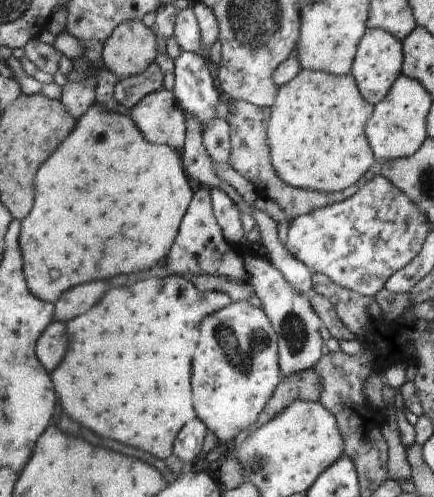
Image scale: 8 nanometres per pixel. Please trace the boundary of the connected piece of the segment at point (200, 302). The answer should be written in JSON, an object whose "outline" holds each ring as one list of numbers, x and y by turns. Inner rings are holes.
{"outline":[[172,274,165,278,150,277,140,280,134,286,110,290,106,294,106,298,90,310,88,314,82,314,80,318,68,323,70,328,70,356,66,356,66,364,62,364,62,368,58,368,58,372,51,373,66,414,72,416,74,420,78,420,80,424,94,430,94,432,98,432,104,438,114,438,114,440,120,440,128,446,142,448,142,450,146,450,146,452,150,452,150,454,154,454,162,460,168,458,172,454,172,444,174,444,180,428,186,426,186,422,197,418,194,406,192,406,192,392,190,392,190,362,192,362,194,346,197,348,197,344,200,342,198,334,201,332,201,322,205,319,205,316,217,310,222,310,230,303,231,299,228,294,222,291,199,292,188,278,178,274]]}

